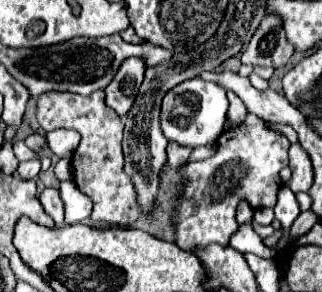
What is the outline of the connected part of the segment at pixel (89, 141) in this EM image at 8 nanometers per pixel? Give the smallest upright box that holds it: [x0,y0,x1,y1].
[38,90,140,228]

